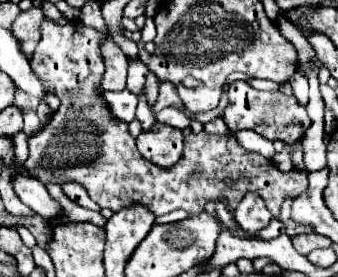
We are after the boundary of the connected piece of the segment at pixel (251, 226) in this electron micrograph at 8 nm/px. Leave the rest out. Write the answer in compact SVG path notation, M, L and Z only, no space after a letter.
M247 195L243 203L235 209L235 221L245 229L245 231L261 231L263 227L269 225L271 213L267 211L263 199L259 195Z

